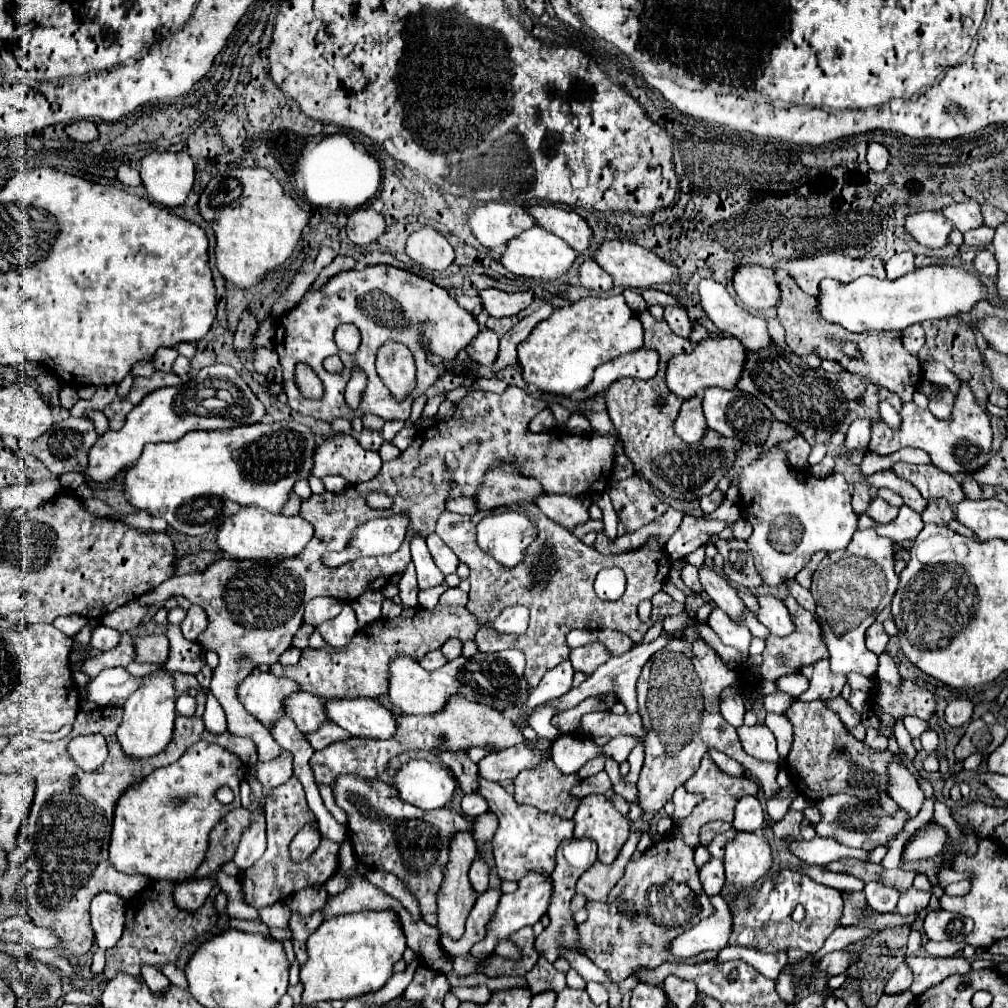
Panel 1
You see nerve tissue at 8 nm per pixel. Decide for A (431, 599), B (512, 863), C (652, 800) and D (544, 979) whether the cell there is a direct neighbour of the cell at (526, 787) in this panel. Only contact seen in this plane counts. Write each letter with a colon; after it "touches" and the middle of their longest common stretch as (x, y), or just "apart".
A: apart
B: touches (539, 809)
C: apart
D: apart

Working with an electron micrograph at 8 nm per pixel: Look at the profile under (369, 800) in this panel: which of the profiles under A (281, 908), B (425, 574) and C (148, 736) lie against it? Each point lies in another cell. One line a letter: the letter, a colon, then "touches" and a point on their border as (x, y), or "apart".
A: apart
B: apart
C: apart

